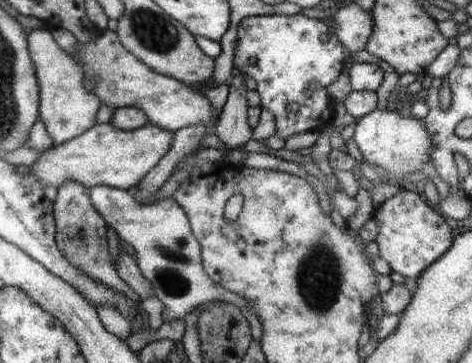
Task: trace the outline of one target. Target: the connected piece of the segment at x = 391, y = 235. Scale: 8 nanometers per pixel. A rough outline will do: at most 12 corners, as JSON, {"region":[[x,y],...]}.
{"region":[[401,189],[374,210],[380,257],[419,277],[453,228]]}

